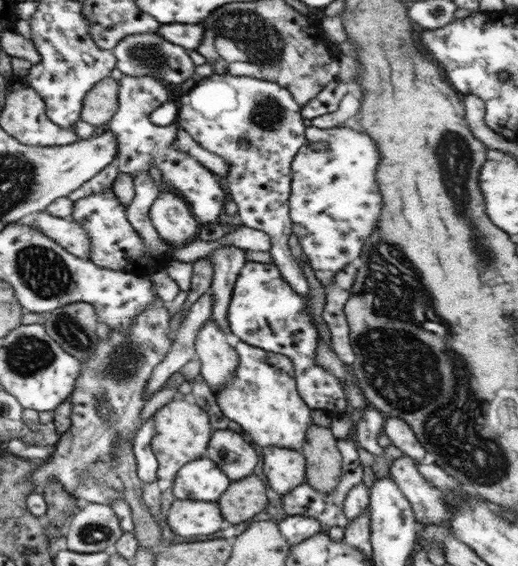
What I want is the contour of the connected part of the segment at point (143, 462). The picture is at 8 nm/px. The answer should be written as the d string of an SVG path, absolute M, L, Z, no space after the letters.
M150 418L143 422L137 435L135 435L135 439L133 439L132 451L136 459L137 476L143 483L157 481L158 462L151 448L151 441L155 435L155 426L152 418Z

